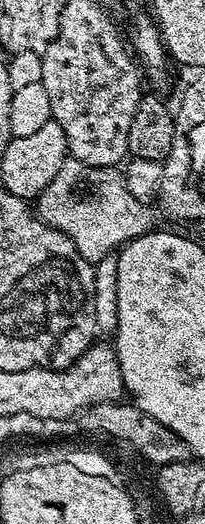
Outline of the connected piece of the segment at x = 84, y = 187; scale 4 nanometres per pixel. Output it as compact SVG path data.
M70 156L61 164L61 172L53 176L49 188L45 188L37 199L37 213L42 222L69 236L77 252L92 264L100 262L106 254L115 254L137 236L156 229L156 211L151 209L148 203L136 200L129 188L125 188L122 169L90 167Z

